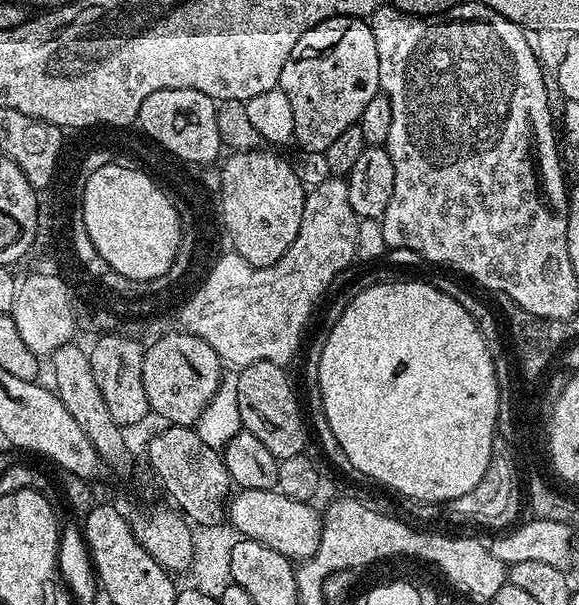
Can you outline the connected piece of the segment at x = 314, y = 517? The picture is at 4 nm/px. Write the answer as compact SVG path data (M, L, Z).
M239 489L226 505L226 520L245 540L257 540L293 562L308 559L318 548L322 516L309 502L294 502L275 490Z

